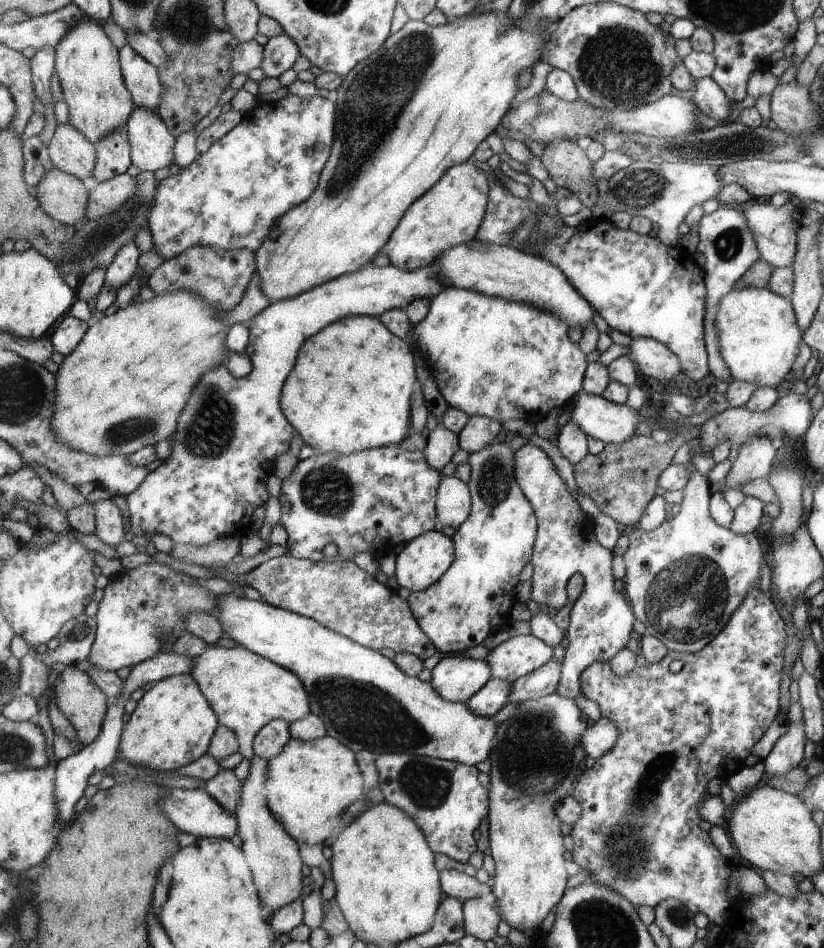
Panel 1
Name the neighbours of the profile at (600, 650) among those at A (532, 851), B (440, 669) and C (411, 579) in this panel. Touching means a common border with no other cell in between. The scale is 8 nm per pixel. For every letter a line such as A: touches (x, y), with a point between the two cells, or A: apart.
A: touches (564, 696)
B: apart
C: apart

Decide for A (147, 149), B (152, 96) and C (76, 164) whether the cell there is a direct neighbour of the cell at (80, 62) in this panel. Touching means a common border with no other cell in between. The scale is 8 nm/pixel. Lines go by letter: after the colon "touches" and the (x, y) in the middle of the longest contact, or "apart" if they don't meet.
A: touches (130, 115)
B: touches (125, 81)
C: touches (83, 132)

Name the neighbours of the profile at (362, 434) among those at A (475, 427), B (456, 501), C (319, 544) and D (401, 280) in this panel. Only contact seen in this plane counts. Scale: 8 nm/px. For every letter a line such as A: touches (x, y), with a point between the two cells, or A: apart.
A: apart
B: apart
C: touches (351, 452)
D: touches (299, 355)

